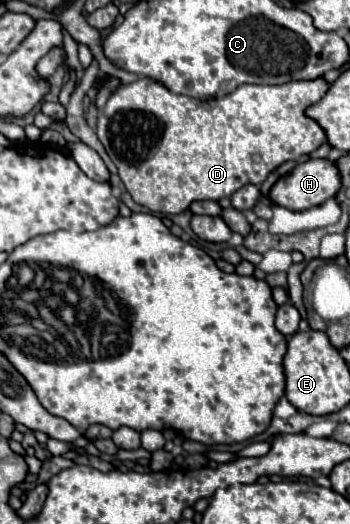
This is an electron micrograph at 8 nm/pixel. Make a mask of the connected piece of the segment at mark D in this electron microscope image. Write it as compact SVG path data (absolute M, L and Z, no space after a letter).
M138 78L132 84L120 86L118 90L112 92L112 96L108 98L104 110L98 116L98 138L104 144L108 156L112 158L112 162L118 168L118 176L124 182L126 190L130 192L130 196L134 198L134 202L150 208L152 212L160 212L160 214L180 214L184 210L188 210L190 202L194 200L220 200L224 196L232 196L238 188L242 188L244 184L256 184L260 186L266 176L276 170L282 162L286 160L298 160L302 154L310 154L314 152L320 144L326 142L326 132L320 128L320 124L312 118L306 116L306 108L320 102L322 96L328 92L330 84L324 78L314 78L314 80L306 80L306 82L286 82L282 86L260 86L260 84L242 84L238 86L232 94L222 96L222 98L212 98L212 100L198 100L198 98L190 98L190 96L182 96L182 94L174 94L170 90L166 90L162 84L150 80L150 78Z

